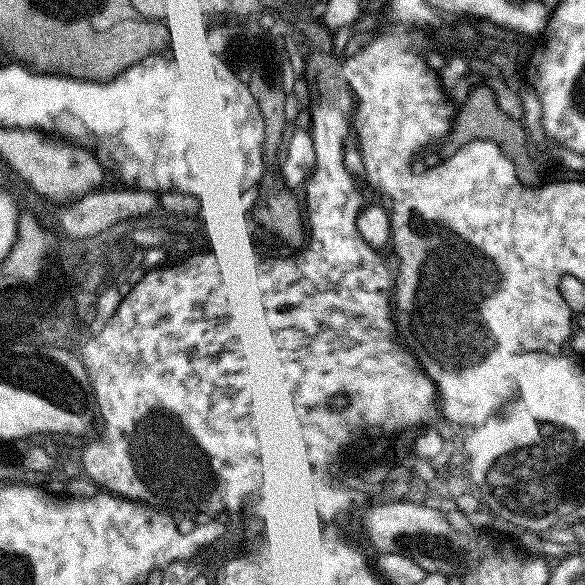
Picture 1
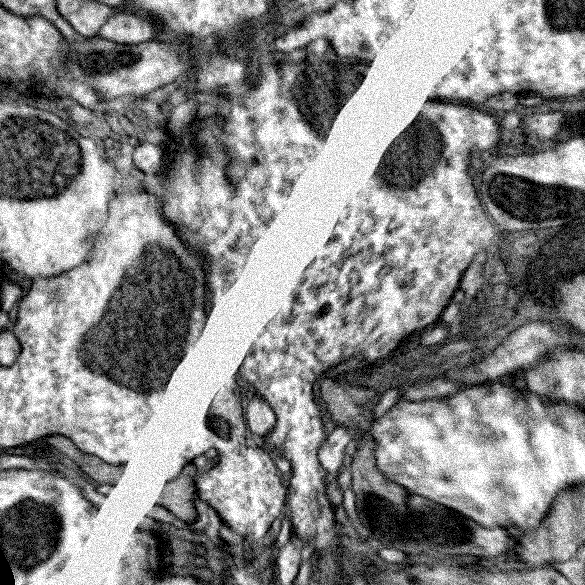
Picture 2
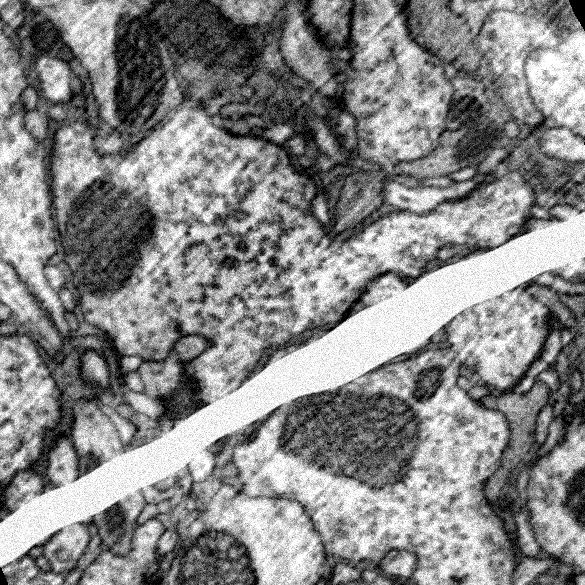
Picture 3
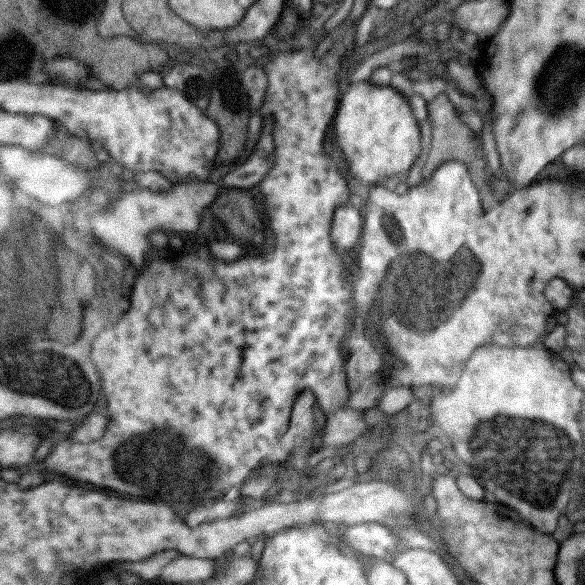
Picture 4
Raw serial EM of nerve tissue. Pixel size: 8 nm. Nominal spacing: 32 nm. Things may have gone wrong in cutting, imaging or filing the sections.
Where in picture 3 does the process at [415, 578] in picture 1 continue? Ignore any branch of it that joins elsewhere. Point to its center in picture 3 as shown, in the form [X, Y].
[63, 469]

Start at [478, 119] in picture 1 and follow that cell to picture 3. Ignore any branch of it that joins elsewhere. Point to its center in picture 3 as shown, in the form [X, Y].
[521, 412]

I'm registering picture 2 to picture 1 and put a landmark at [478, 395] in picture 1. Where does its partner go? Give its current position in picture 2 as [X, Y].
[122, 228]

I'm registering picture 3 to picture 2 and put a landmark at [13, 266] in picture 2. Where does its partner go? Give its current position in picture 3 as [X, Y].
[316, 579]

